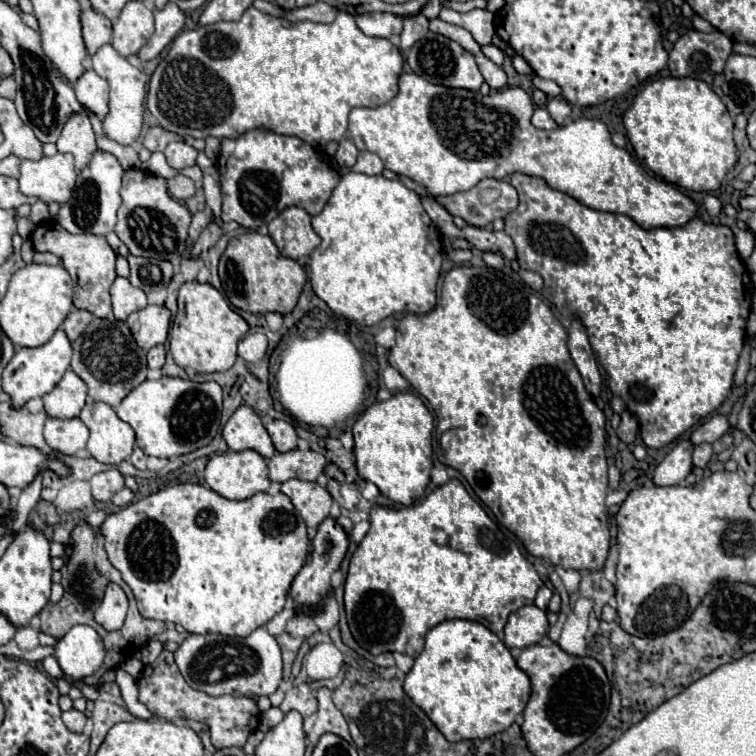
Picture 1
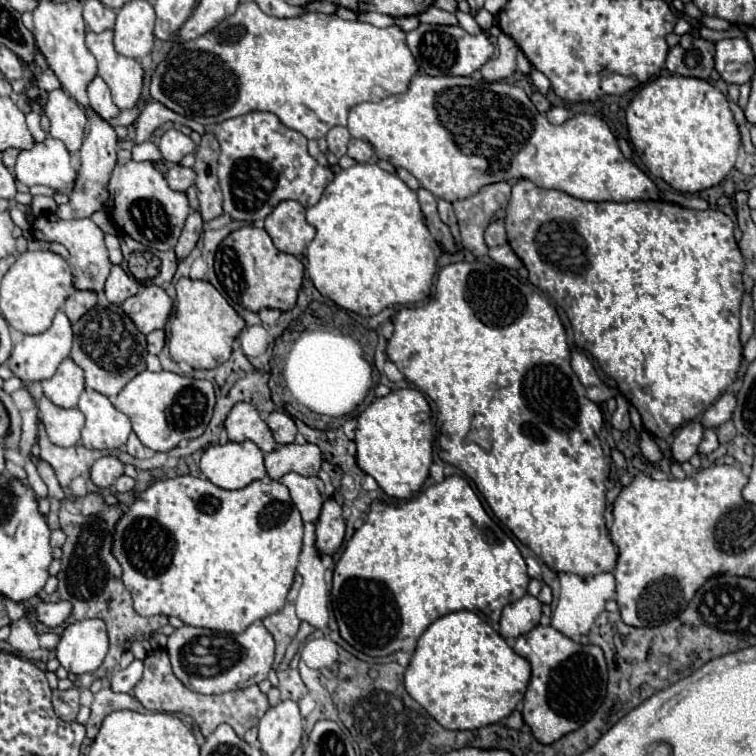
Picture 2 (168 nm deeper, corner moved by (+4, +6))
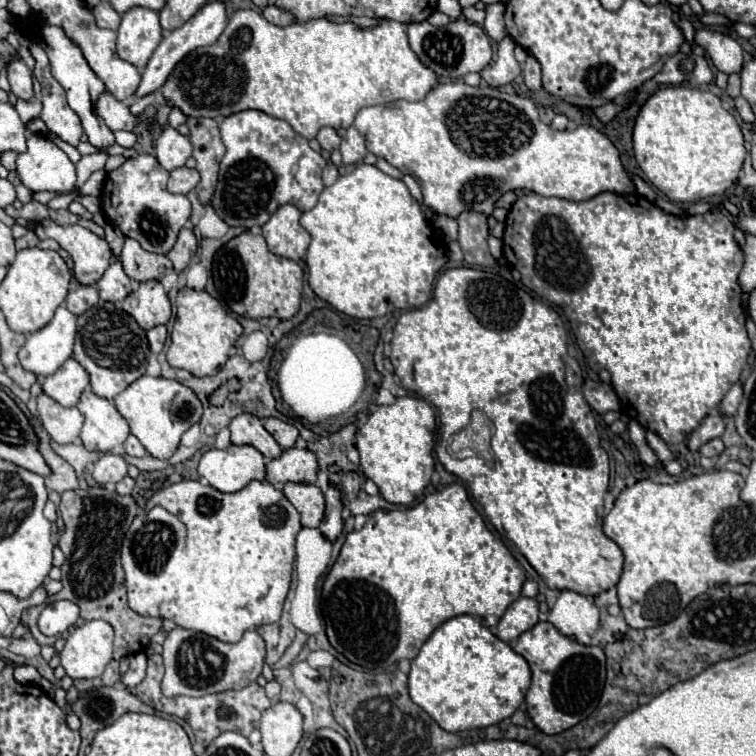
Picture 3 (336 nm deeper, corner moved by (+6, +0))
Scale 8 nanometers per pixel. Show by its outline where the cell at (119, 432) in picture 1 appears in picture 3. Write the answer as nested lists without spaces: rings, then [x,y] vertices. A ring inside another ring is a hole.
[[[90,384],[80,396],[78,410],[86,418],[80,438],[88,450],[108,452],[114,446],[124,444],[126,436],[130,434],[128,422],[122,418],[116,406],[110,400],[96,396]]]

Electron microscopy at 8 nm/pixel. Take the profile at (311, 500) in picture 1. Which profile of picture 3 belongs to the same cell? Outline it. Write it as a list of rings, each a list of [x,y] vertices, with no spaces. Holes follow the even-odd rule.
[[[284,484],[284,494],[302,516],[302,526],[316,528],[324,516],[324,494],[314,484]]]

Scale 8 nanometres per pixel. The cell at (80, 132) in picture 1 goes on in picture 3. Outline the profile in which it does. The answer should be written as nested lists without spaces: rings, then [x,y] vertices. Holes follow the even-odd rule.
[[[32,44],[32,58],[36,60],[34,76],[42,86],[42,114],[40,118],[46,122],[48,130],[54,132],[64,142],[78,146],[82,136],[82,124],[78,114],[68,106],[64,88],[54,80],[50,72],[50,62],[42,46]]]

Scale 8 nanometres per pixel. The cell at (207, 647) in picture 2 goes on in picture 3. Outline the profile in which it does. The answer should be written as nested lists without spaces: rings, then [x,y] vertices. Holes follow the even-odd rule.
[[[174,628],[168,632],[164,640],[164,666],[166,674],[162,680],[162,692],[168,698],[174,696],[206,696],[222,690],[242,690],[246,684],[256,682],[262,672],[262,664],[266,658],[266,648],[262,644],[262,636],[256,630],[248,630],[240,642],[228,644],[220,642],[212,636]]]

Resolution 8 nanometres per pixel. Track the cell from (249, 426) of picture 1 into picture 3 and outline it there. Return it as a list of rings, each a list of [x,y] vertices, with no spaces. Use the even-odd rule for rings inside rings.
[[[254,414],[236,416],[230,422],[230,432],[232,432],[232,438],[230,438],[232,444],[250,444],[256,450],[260,450],[266,458],[278,458],[284,452]]]

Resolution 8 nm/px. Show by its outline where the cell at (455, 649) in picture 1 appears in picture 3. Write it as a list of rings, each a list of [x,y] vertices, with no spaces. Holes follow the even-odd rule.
[[[468,614],[438,626],[412,660],[408,674],[410,698],[446,732],[486,728],[510,718],[524,702],[528,686],[528,662]]]

